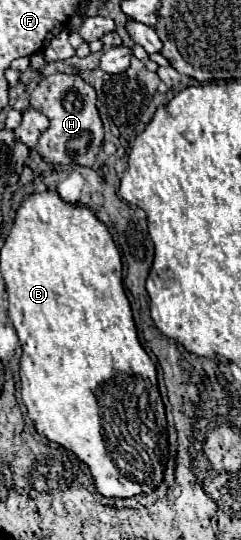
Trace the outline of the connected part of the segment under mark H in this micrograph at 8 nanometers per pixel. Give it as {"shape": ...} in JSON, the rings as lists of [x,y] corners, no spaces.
{"shape":[[[54,74],[38,82],[30,96],[30,108],[42,112],[50,120],[50,128],[38,140],[38,154],[46,164],[78,164],[92,166],[102,140],[104,128],[96,110],[96,92],[78,74]]]}

